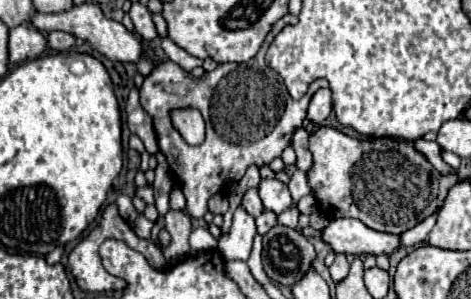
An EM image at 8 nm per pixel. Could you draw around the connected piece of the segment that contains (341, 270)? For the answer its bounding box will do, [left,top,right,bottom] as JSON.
[330,255,348,283]

